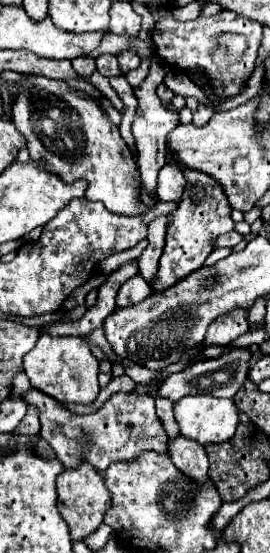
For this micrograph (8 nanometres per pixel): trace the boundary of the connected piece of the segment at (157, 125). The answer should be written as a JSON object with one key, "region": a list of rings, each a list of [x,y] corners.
{"region":[[[154,58],[152,66],[150,66],[150,74],[146,76],[146,80],[132,88],[134,90],[134,96],[138,98],[138,108],[136,108],[136,116],[134,116],[134,122],[132,122],[132,134],[134,134],[134,140],[136,140],[136,148],[138,148],[138,170],[140,170],[140,176],[142,176],[142,184],[144,184],[144,202],[146,206],[154,206],[154,198],[150,196],[152,190],[156,190],[156,178],[158,178],[158,172],[160,168],[166,164],[166,146],[164,146],[164,138],[178,126],[178,114],[176,112],[170,112],[162,100],[156,96],[156,88],[162,84],[164,80],[164,74],[168,72],[168,66],[164,66],[164,62],[160,62],[158,58]]]}

